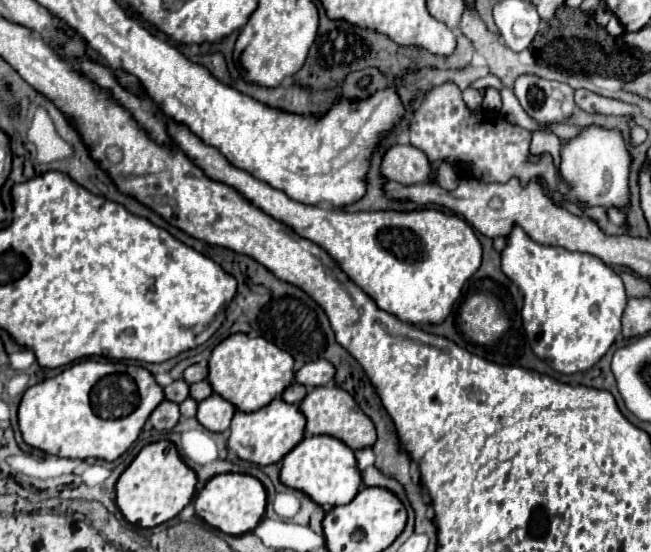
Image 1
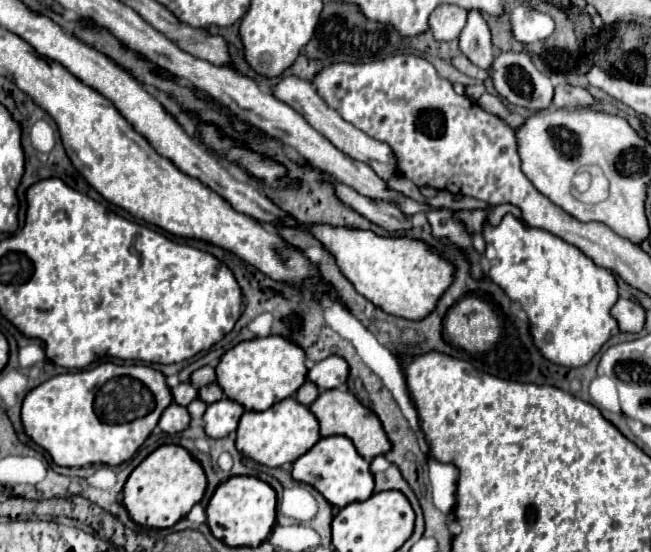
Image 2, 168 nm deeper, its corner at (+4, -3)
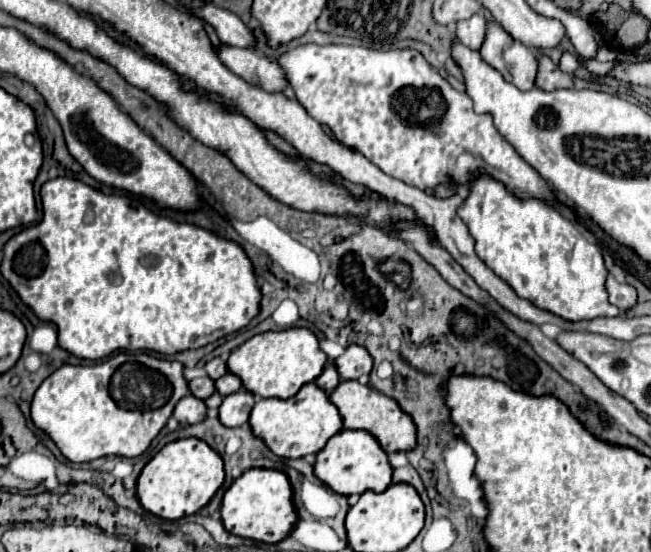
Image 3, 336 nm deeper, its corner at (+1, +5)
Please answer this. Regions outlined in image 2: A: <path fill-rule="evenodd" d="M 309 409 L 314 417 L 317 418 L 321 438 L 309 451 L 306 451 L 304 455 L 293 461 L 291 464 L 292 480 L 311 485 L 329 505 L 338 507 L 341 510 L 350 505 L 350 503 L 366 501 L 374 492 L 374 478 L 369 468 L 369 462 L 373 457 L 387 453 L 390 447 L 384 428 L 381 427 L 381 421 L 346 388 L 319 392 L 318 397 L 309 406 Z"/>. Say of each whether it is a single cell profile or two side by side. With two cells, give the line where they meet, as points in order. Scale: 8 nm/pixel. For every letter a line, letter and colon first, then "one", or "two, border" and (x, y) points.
A: two, border (321, 438), (323, 436), (343, 435), (351, 442), (355, 450), (369, 461)

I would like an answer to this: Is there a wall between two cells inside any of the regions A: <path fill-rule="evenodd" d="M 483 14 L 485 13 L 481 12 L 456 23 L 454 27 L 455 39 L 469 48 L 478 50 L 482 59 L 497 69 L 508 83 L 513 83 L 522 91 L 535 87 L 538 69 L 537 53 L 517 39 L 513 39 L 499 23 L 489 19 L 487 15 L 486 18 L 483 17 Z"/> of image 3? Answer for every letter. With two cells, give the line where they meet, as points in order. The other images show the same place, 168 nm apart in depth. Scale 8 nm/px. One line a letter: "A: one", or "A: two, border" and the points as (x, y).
A: two, border (489, 19), (484, 35), (478, 50)

